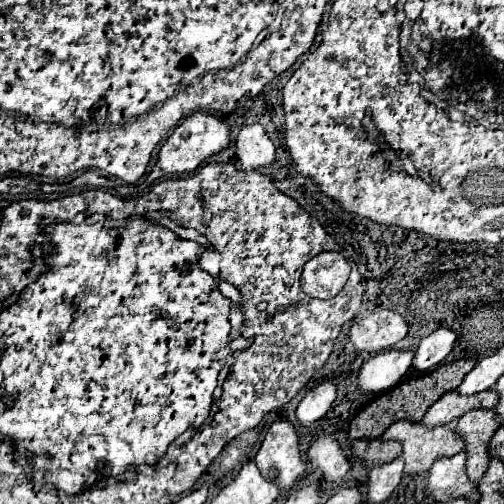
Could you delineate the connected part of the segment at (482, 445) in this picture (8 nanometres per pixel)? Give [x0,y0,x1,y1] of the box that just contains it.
[457,408,501,480]

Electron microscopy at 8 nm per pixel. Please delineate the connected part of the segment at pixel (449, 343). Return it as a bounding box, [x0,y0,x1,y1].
[413,328,457,372]

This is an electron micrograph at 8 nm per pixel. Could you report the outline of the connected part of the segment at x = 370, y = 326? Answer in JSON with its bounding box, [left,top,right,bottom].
[349,310,407,352]

